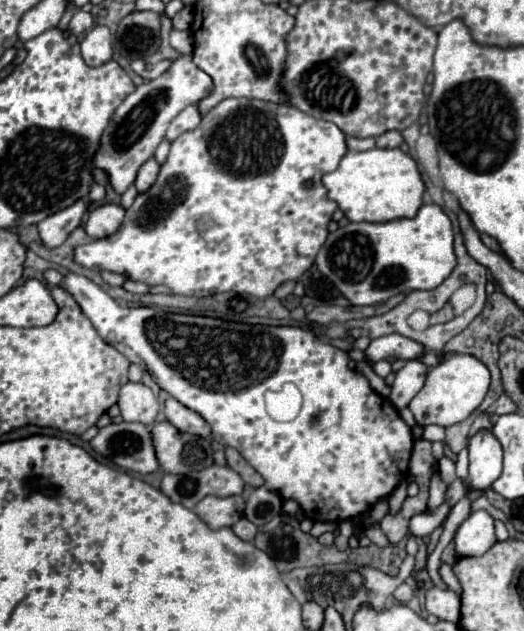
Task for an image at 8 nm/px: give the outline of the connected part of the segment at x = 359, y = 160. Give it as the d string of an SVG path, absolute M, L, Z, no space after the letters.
M372 148L366 152L348 152L340 166L324 174L322 184L328 198L338 204L350 222L388 222L396 218L414 218L424 202L424 182L412 156L400 148Z

